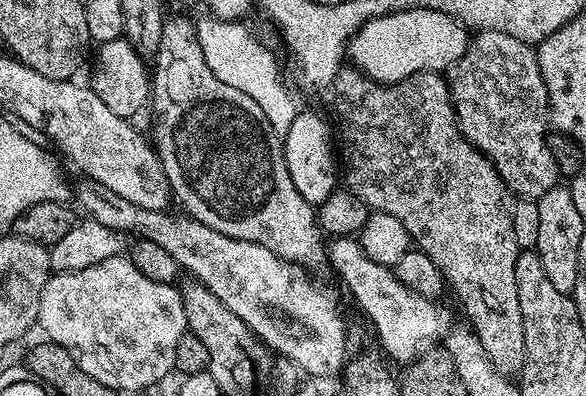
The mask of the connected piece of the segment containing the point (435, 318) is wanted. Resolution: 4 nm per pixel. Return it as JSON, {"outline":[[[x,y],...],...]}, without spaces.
{"outline":[[[356,236],[332,238],[327,245],[327,265],[337,272],[342,283],[349,288],[350,295],[357,300],[358,307],[369,316],[381,340],[380,348],[390,362],[415,361],[422,353],[432,350],[436,346],[433,344],[437,340],[438,344],[450,332],[449,317],[437,306],[438,302],[431,297],[415,295],[415,291],[399,283],[390,266],[375,263],[375,259],[367,259],[367,251],[363,251]]]}

